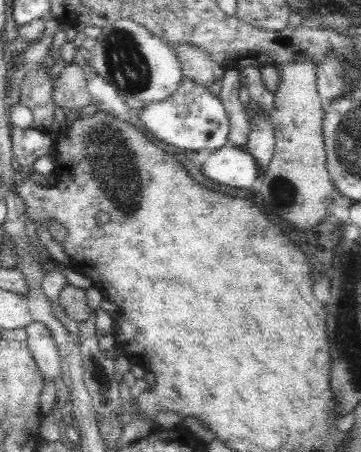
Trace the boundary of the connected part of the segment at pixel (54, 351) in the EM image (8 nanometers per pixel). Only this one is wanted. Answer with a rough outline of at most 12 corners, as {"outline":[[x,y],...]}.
{"outline":[[29,324],[26,343],[43,384],[55,384],[62,366],[45,325]]}

